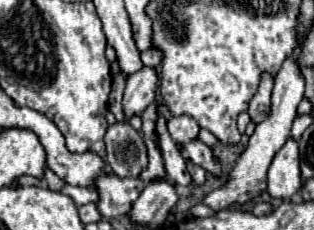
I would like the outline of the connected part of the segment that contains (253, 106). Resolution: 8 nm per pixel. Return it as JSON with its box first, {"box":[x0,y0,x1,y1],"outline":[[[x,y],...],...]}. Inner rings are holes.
{"box":[248,74,272,124],"outline":[[[264,74],[262,82],[260,82],[260,88],[254,94],[254,98],[250,100],[250,108],[248,108],[248,114],[250,114],[254,124],[260,124],[262,120],[268,118],[268,114],[270,114],[270,96],[272,96],[272,80],[270,80],[268,74]]]}

